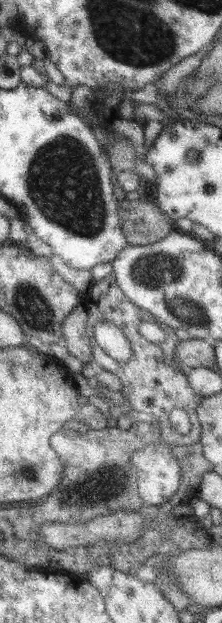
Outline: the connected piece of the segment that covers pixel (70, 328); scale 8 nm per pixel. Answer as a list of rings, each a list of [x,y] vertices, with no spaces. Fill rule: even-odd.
[[[83,303],[73,308],[61,324],[64,346],[84,365],[92,363],[92,347],[86,333],[87,310]]]

